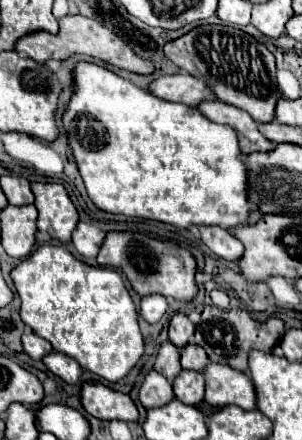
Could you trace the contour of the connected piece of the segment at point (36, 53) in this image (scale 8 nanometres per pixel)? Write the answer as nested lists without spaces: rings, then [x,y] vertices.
[[[65,16],[59,20],[59,34],[47,34],[47,32],[37,32],[37,34],[29,34],[25,38],[21,38],[17,42],[17,52],[25,58],[31,58],[35,62],[45,64],[47,60],[65,60],[71,58],[73,54],[85,54],[85,56],[93,56],[99,58],[107,64],[113,64],[117,68],[135,72],[135,74],[153,74],[155,66],[149,60],[139,58],[137,54],[133,54],[133,50],[129,48],[127,42],[123,42],[115,32],[111,32],[107,26],[99,24],[97,20],[85,18],[85,16]]]

